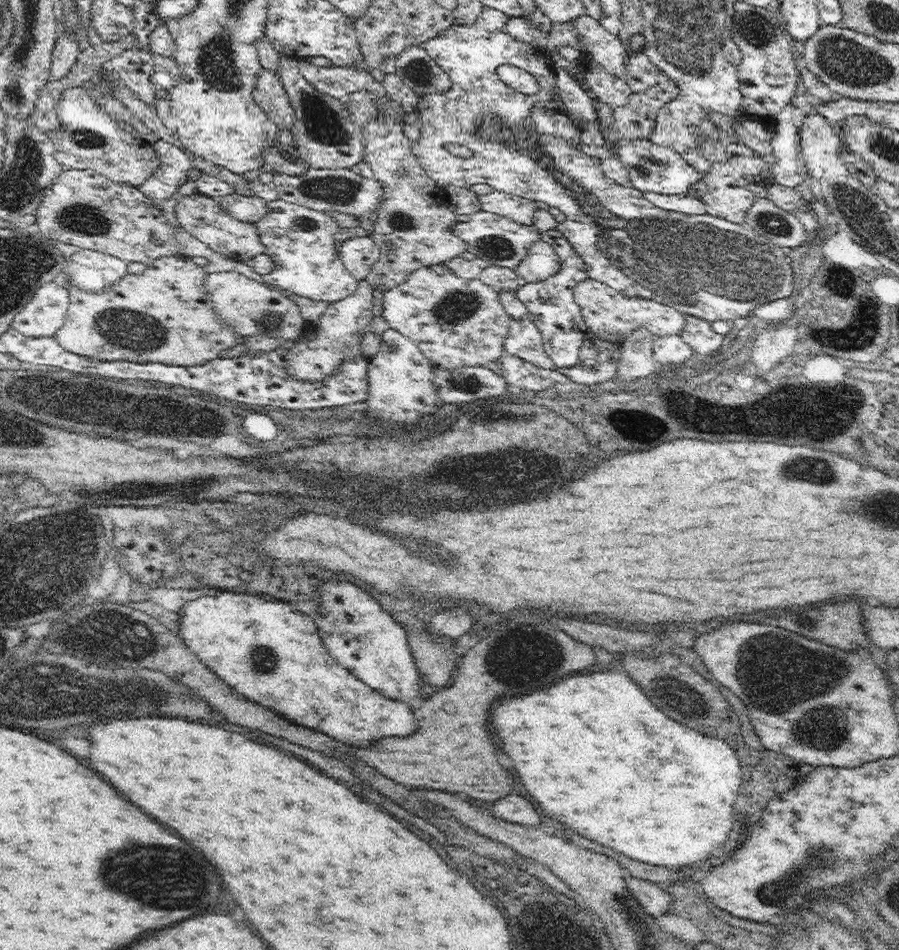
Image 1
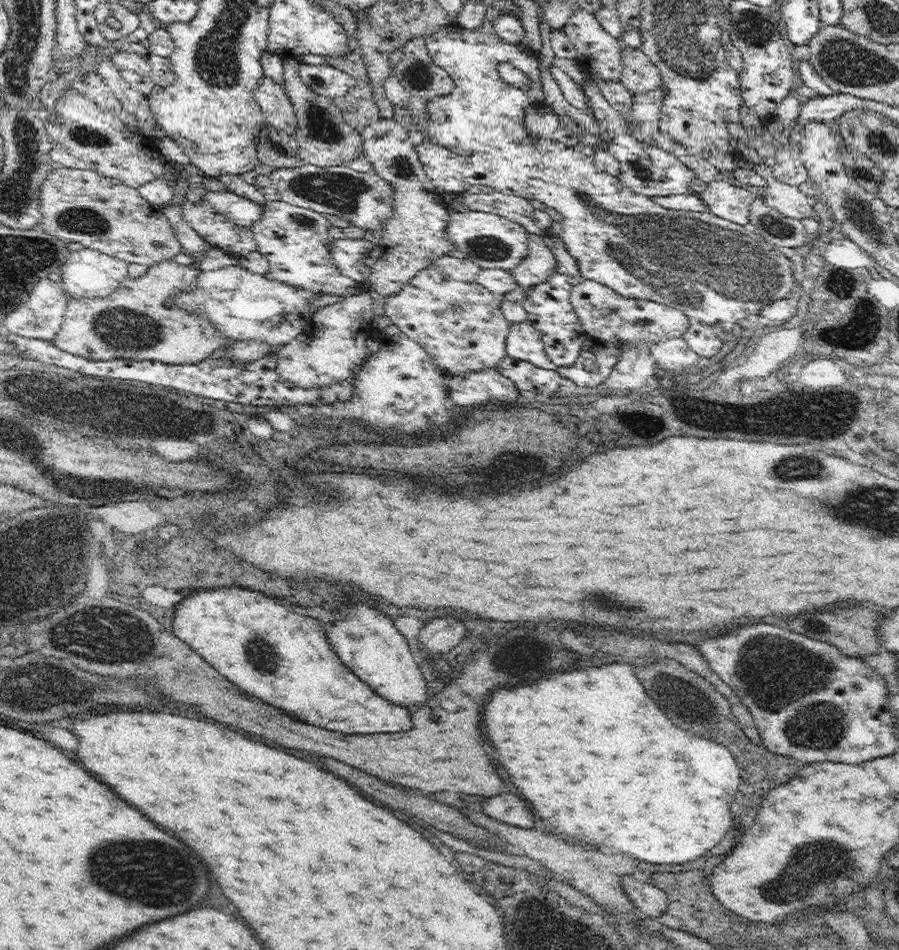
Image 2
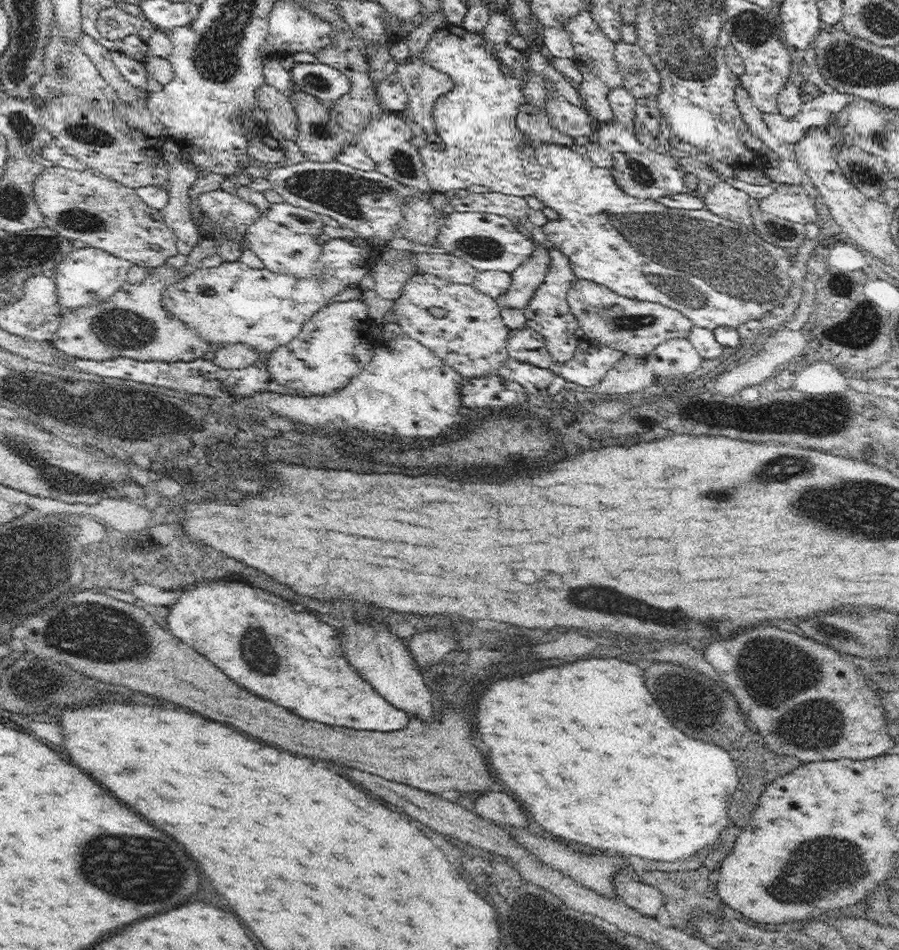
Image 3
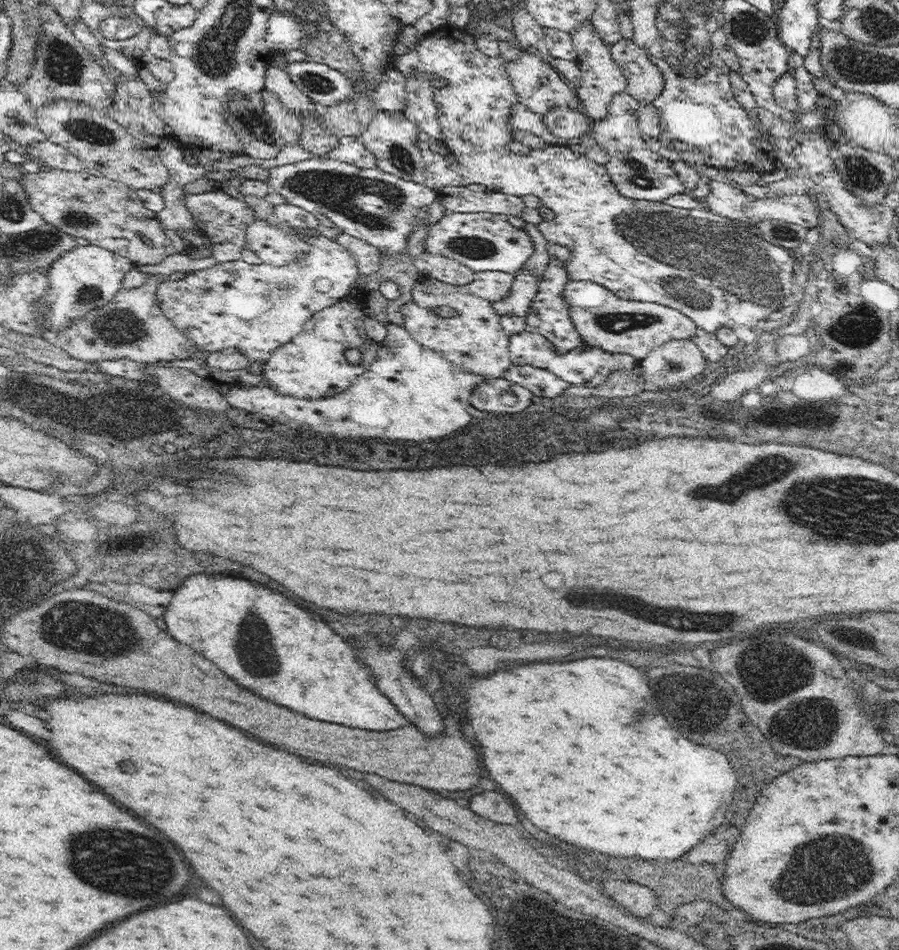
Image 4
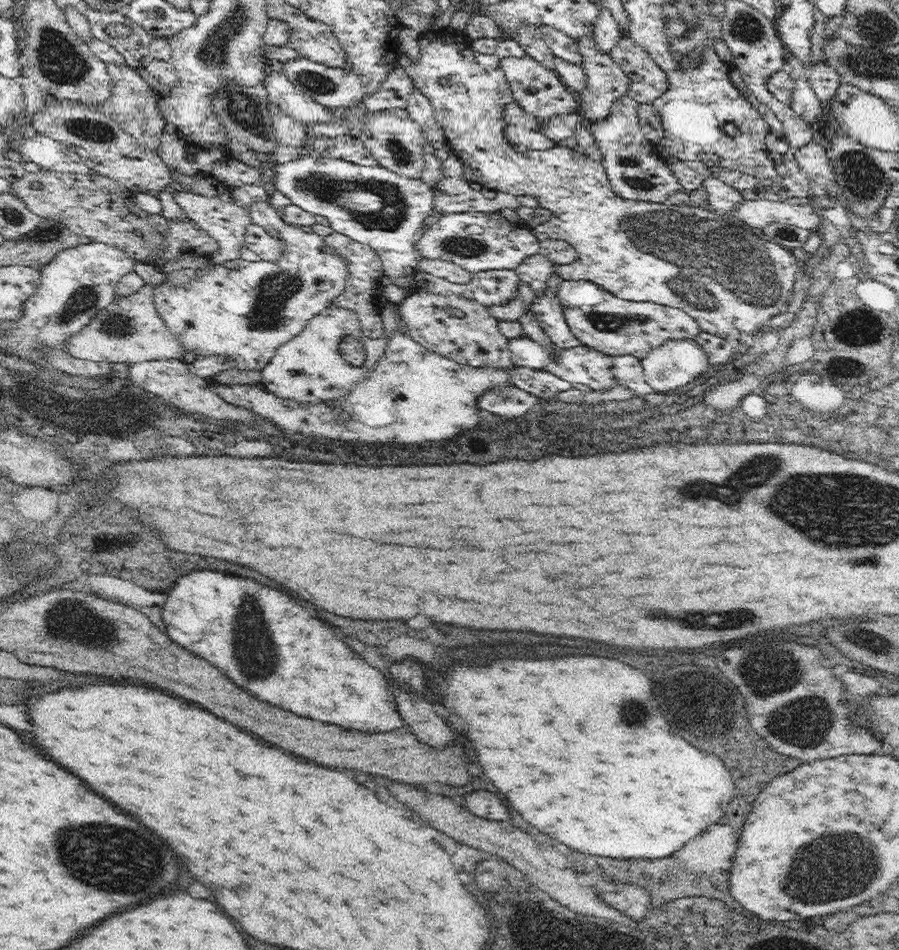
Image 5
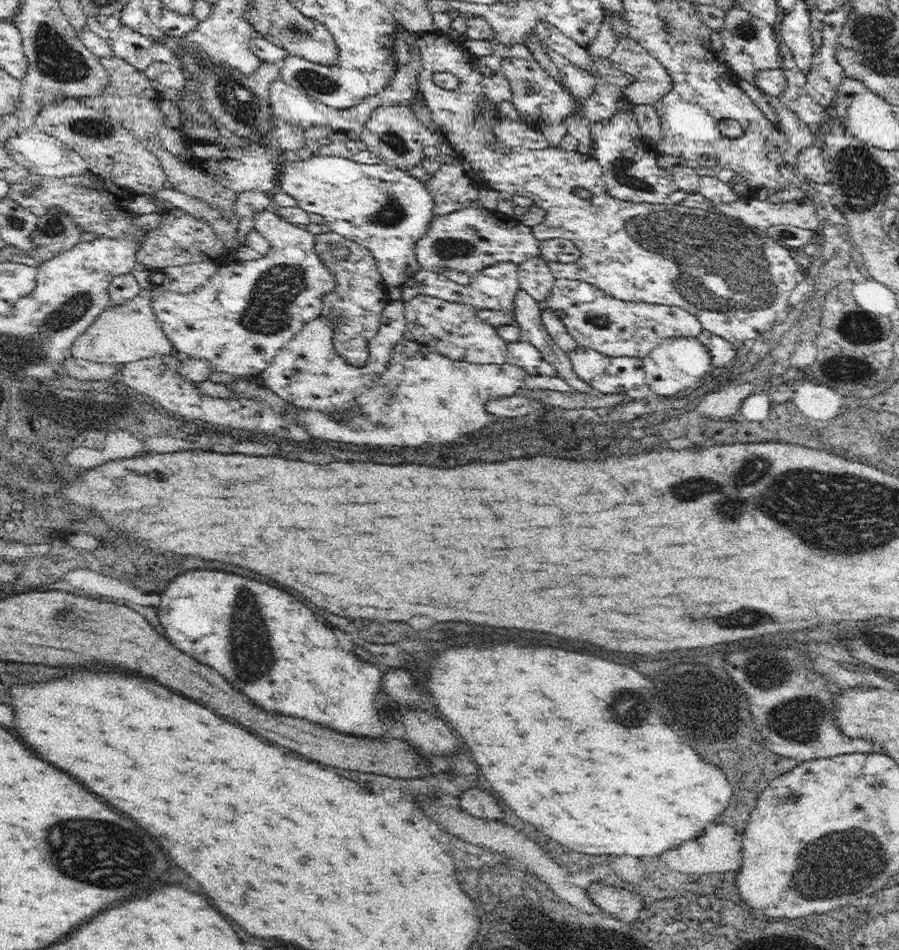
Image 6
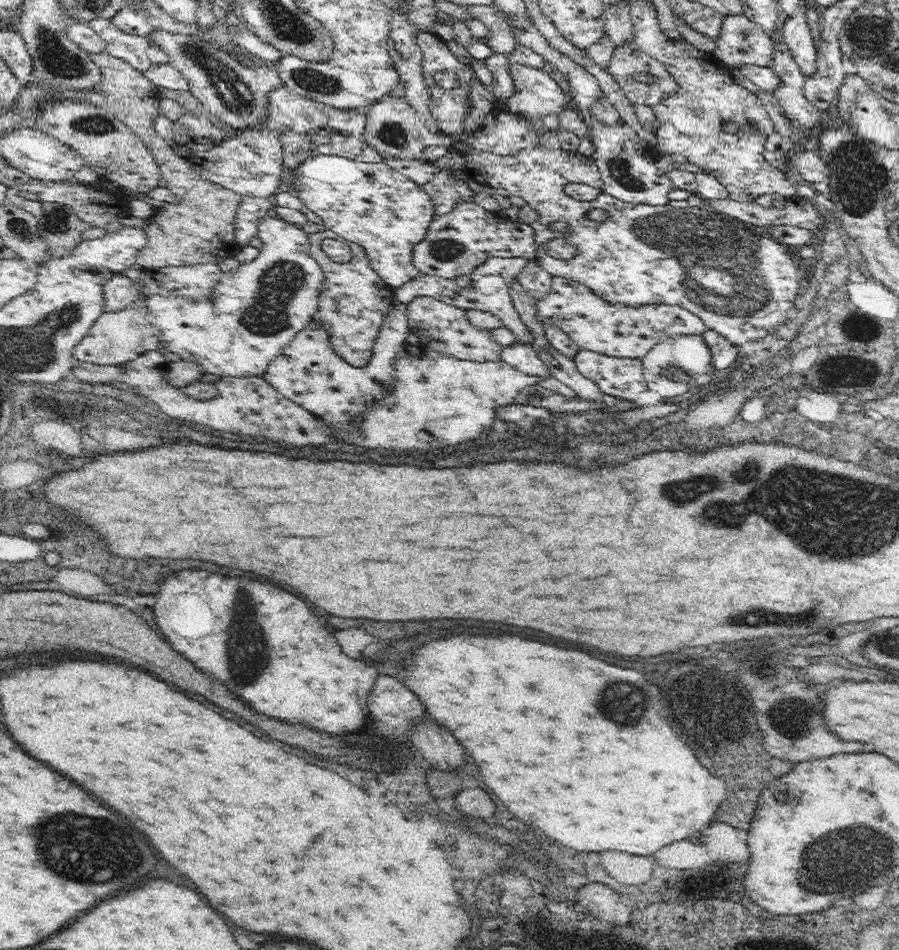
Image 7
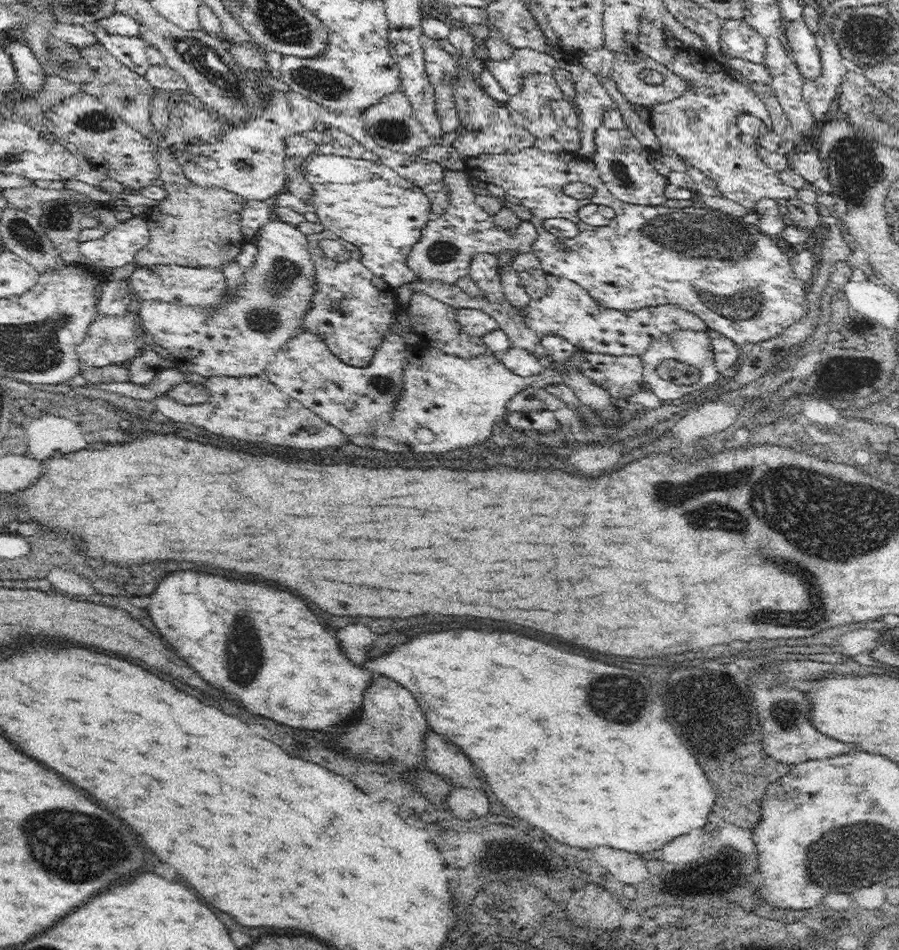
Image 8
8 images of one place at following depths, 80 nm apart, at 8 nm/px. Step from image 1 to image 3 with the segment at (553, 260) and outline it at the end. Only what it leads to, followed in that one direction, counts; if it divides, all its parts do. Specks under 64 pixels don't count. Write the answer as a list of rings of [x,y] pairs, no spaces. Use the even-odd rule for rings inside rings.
[[[516,224],[516,228],[530,239],[532,252],[524,264],[520,264],[516,270],[511,272],[512,284],[510,289],[504,295],[500,295],[497,300],[501,307],[516,307],[523,310],[531,300],[531,295],[534,295],[534,292],[549,275],[552,257],[546,243],[538,242],[533,237],[533,233],[525,226]]]

